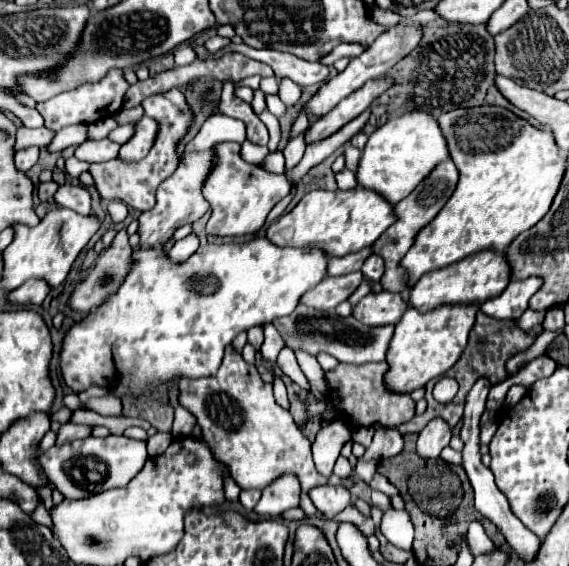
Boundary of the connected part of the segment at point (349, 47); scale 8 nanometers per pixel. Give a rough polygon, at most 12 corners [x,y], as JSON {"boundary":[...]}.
{"boundary":[[338,44],[322,64],[334,64],[340,58],[362,54],[360,44]]}

